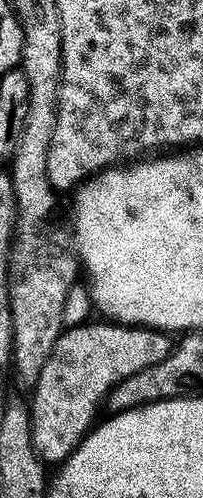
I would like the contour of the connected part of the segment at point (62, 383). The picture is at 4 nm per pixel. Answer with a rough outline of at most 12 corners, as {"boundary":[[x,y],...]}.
{"boundary":[[63,329],[29,399],[34,451],[61,464],[120,380],[174,351],[165,330]]}

